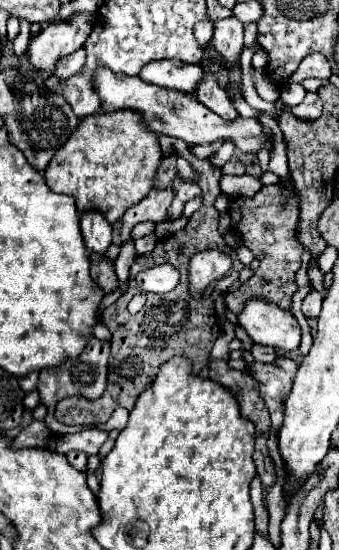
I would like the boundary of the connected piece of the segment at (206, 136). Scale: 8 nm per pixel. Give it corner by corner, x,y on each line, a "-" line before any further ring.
99,68
95,72
95,90
101,96
101,104
105,112
133,108
143,114
147,126
155,134
165,134
171,138
181,138
189,146
195,144
211,144
211,142
231,142
241,154
253,154
257,156
267,144
271,144
267,150
273,154
275,136
265,134
263,126
255,118
243,118
237,116
235,120
225,120
211,112
207,106
203,106
195,96
187,96
183,92
175,92
169,88
159,88
153,84
147,84
139,76
119,76
113,72
107,72
107,68

